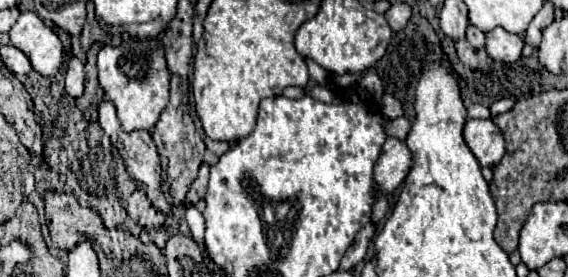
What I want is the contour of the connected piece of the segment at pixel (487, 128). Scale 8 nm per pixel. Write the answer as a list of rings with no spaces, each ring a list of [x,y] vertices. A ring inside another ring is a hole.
[[[468,120],[464,126],[464,140],[480,166],[494,168],[506,154],[502,132],[492,120]]]

